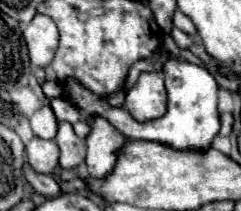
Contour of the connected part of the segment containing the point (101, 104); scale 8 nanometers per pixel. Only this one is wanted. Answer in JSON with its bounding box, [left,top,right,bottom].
[64,60,220,150]

